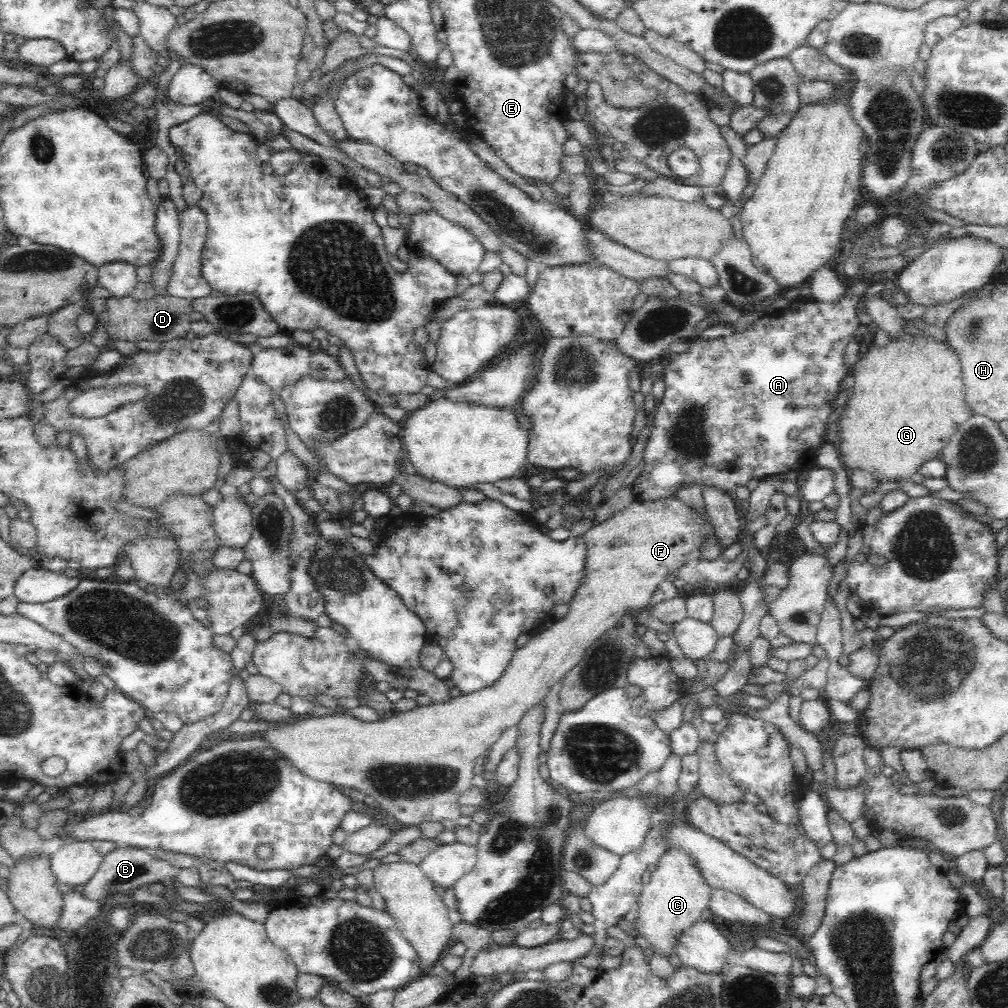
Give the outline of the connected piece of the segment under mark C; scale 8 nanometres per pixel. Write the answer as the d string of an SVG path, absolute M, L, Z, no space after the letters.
M682 850L665 853L657 863L651 880L643 886L636 902L636 917L630 924L630 933L634 933L636 938L644 938L658 957L669 960L678 950L681 934L700 920L700 914L707 909L710 896L711 889L688 854Z

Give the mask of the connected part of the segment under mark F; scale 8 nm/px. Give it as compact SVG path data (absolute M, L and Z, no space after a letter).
M666 496L658 500L634 500L618 514L595 524L581 537L586 543L584 576L567 603L568 613L563 618L554 619L550 628L536 634L527 644L517 649L502 676L492 686L472 694L454 697L446 702L418 706L414 710L399 712L381 721L367 722L350 714L334 713L321 717L296 717L294 722L280 722L273 727L242 736L222 728L206 734L206 744L201 743L198 751L202 747L210 748L230 740L262 739L268 743L270 749L274 749L312 780L363 792L375 809L392 814L397 824L420 826L424 822L458 822L461 818L458 797L472 785L472 768L484 758L486 751L498 740L501 732L510 726L516 727L524 712L528 712L534 704L545 698L556 682L560 682L576 664L584 660L588 647L609 630L622 627L622 618L628 612L639 613L645 609L658 585L666 580L668 574L676 572L692 560L704 561L701 548L708 541L716 543L722 551L726 549L726 546L721 546L717 540L714 525L707 516L705 506L704 512L701 512L692 504L682 502L677 496Z

